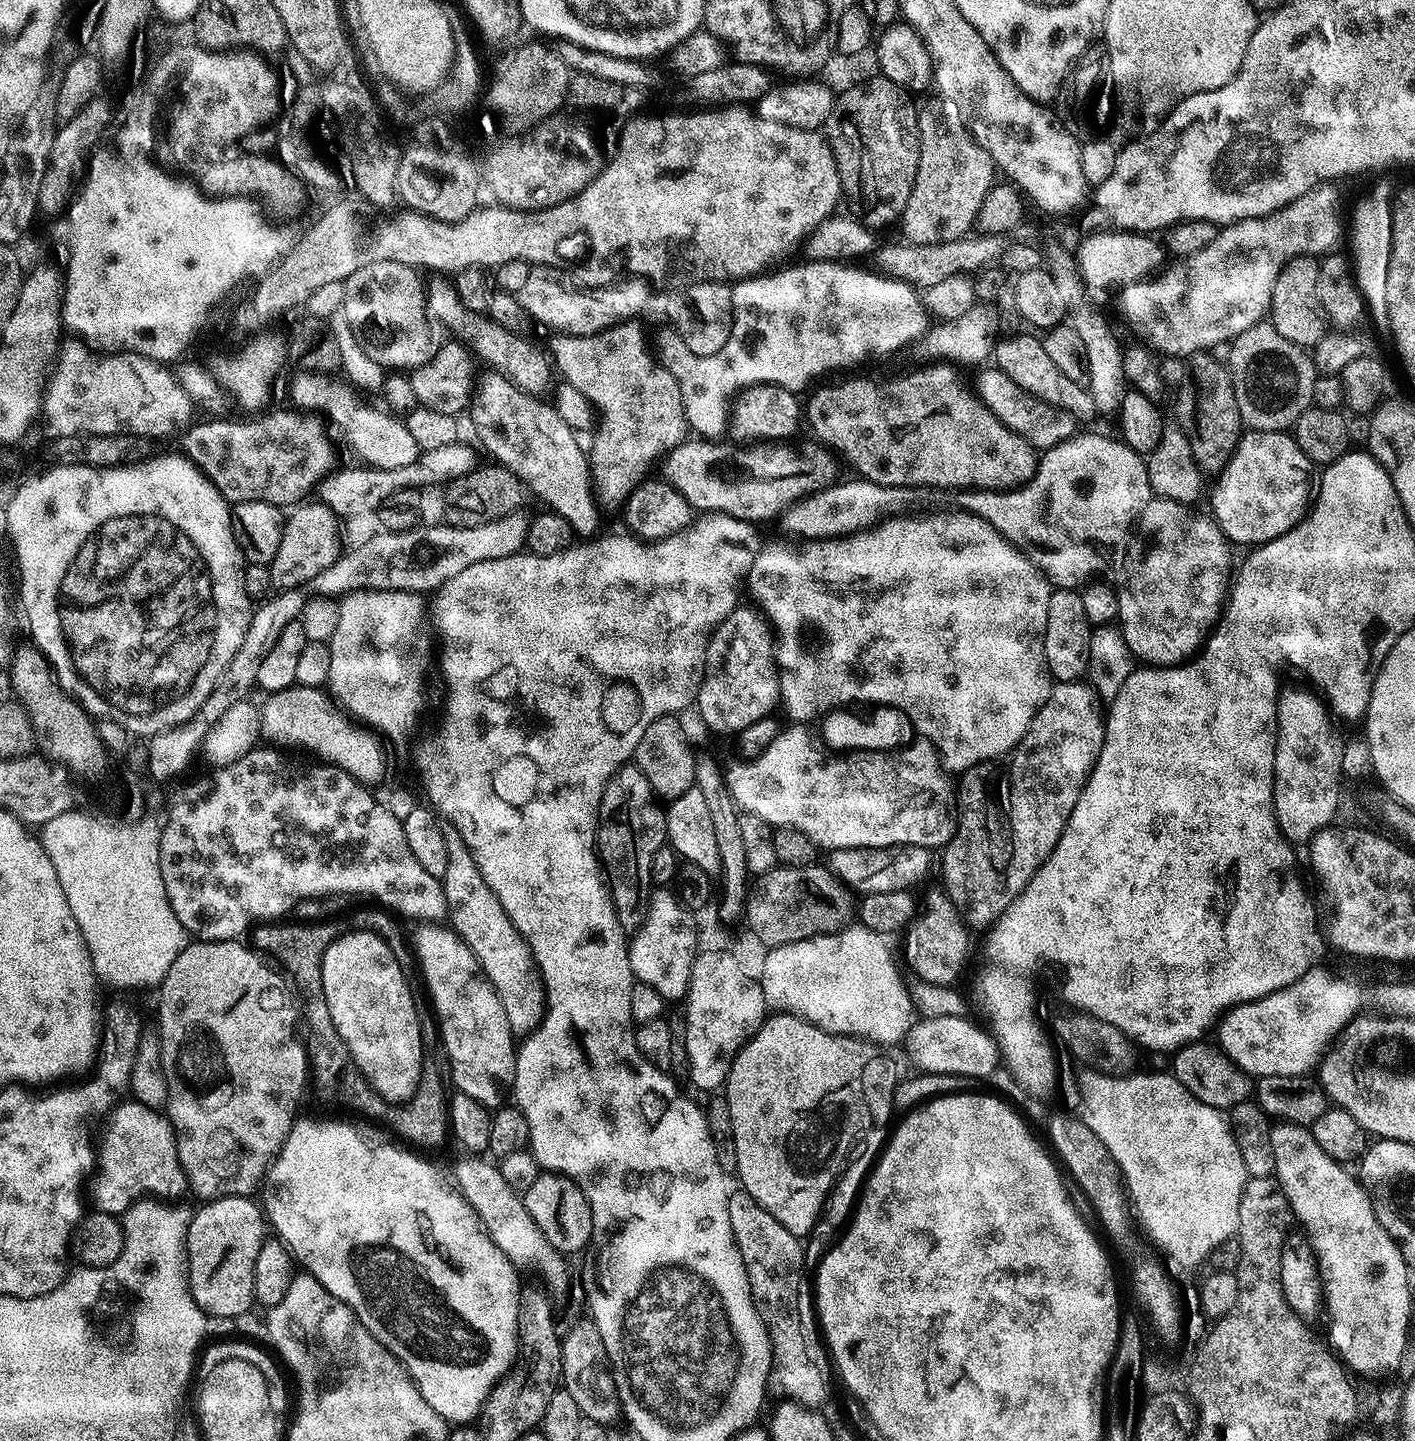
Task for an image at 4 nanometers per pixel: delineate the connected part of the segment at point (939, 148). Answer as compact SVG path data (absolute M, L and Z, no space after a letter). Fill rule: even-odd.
M932 104L919 109L918 130L918 174L904 207L902 224L908 227L912 244L937 244L967 236L977 227L982 204L997 183L996 163L959 119L947 120L943 110Z

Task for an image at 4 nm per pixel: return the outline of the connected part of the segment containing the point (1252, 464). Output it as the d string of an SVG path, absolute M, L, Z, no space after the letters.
M1245 431L1238 446L1232 452L1225 468L1220 469L1215 477L1216 485L1212 488L1212 509L1210 515L1222 530L1222 534L1233 545L1248 544L1259 546L1286 534L1291 525L1303 520L1309 507L1310 497L1314 492L1314 465L1298 446L1295 435L1288 432L1253 432Z

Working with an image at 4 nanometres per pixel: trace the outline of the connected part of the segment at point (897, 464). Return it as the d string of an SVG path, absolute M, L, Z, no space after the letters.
M936 362L940 364L924 364L921 368L916 368L913 372L908 372L905 376L888 376L885 380L872 381L868 376L856 376L853 380L844 380L841 384L828 384L825 388L820 388L812 397L806 400L806 424L812 427L812 432L825 444L825 449L833 448L850 467L853 468L857 477L869 480L875 484L885 484L886 486L902 486L903 488L952 488L951 490L963 490L966 488L991 488L993 490L1007 490L1019 488L1025 484L1036 472L1038 463L1037 449L1027 444L1014 430L1010 430L995 416L984 404L984 401L973 389L968 389L966 381L960 377L960 372L955 363Z

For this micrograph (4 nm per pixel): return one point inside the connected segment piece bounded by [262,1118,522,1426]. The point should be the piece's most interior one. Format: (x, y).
(380, 1230)

